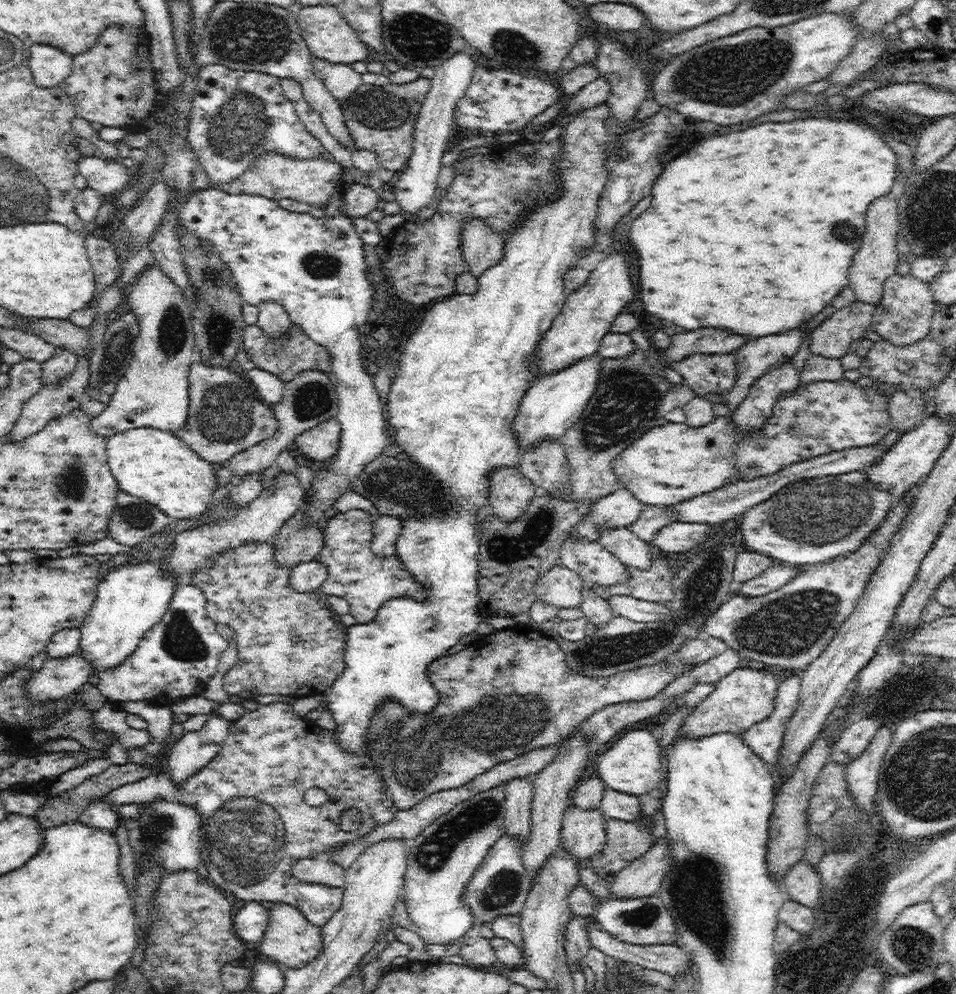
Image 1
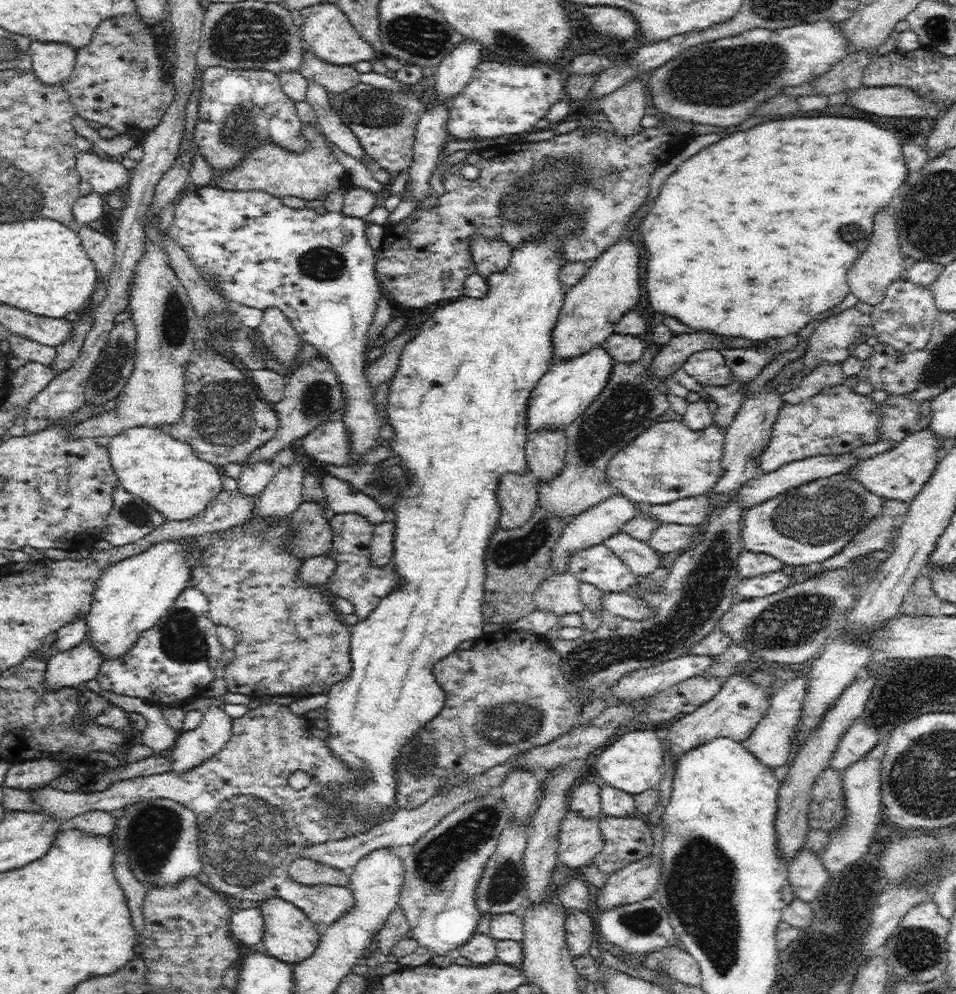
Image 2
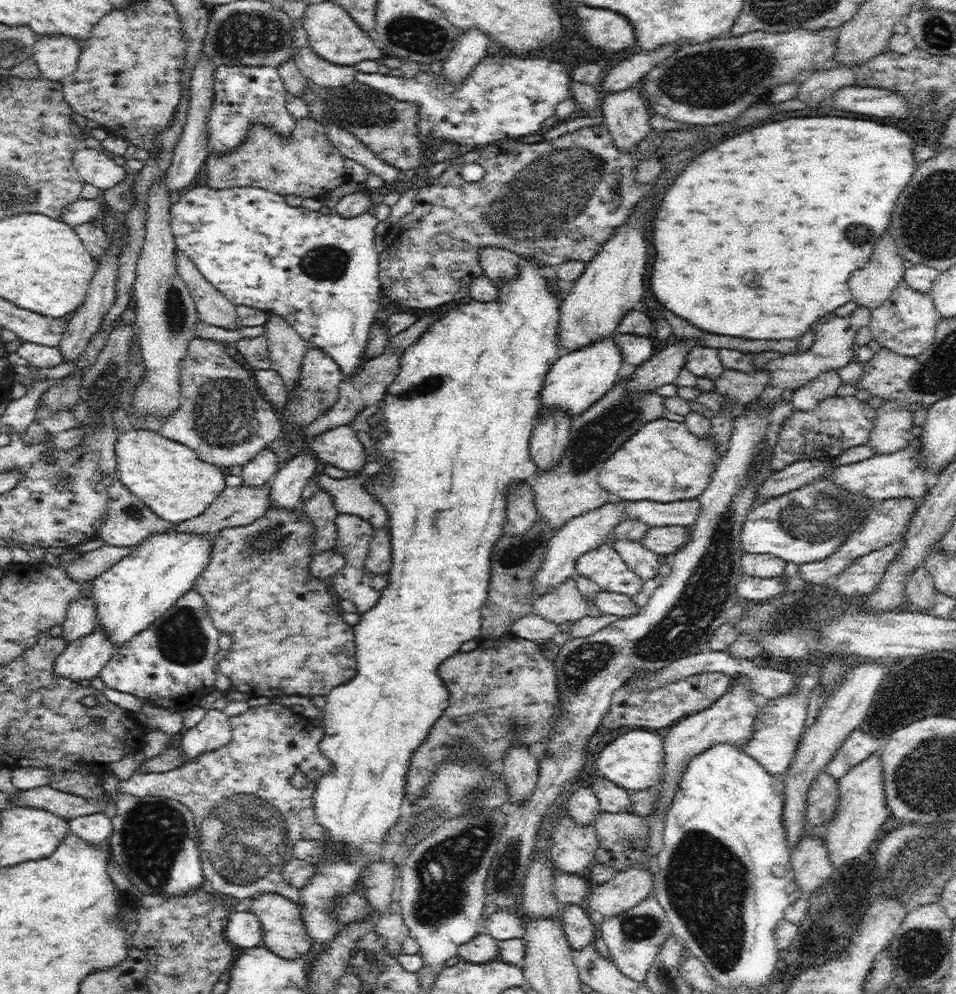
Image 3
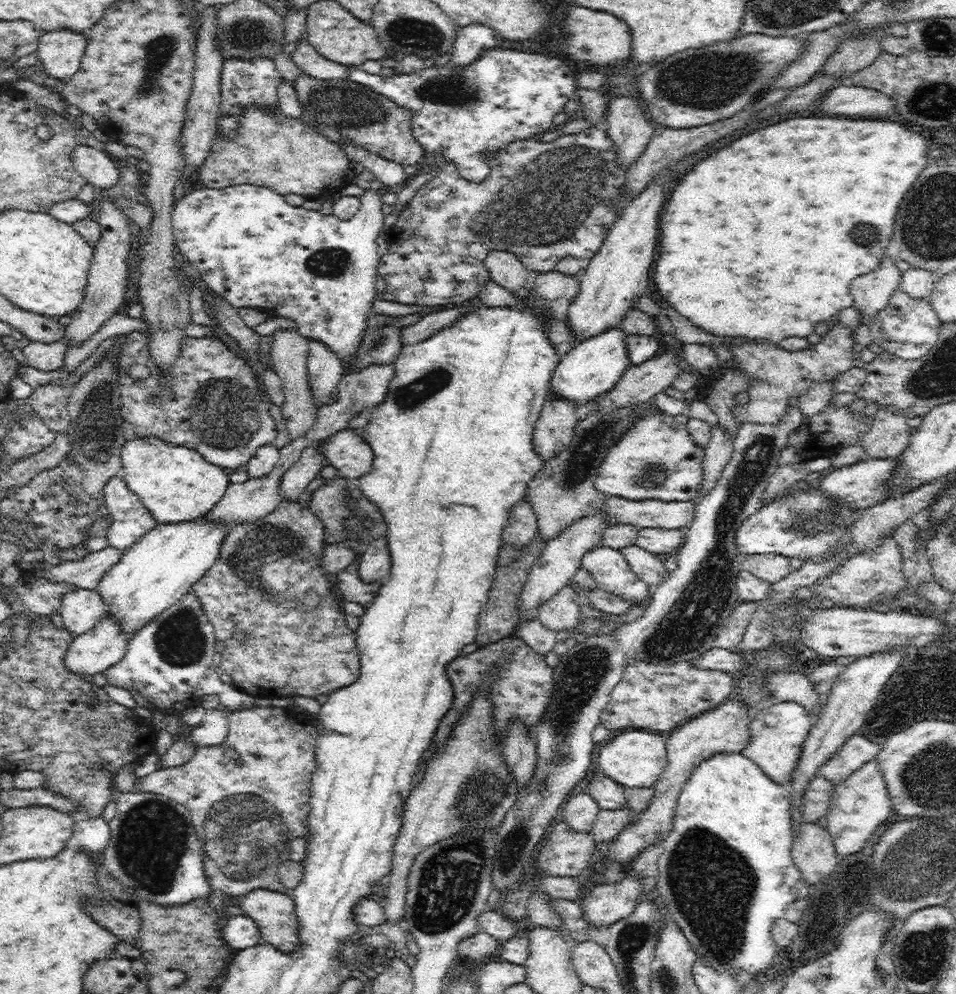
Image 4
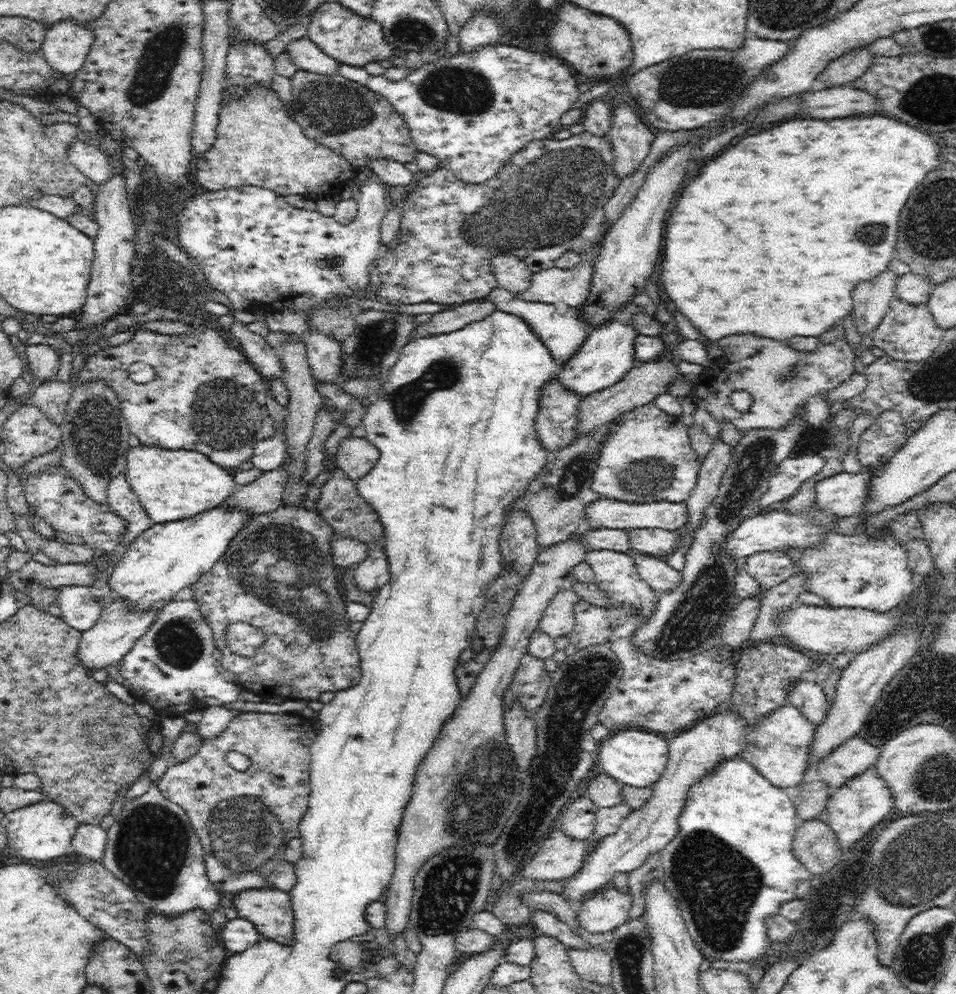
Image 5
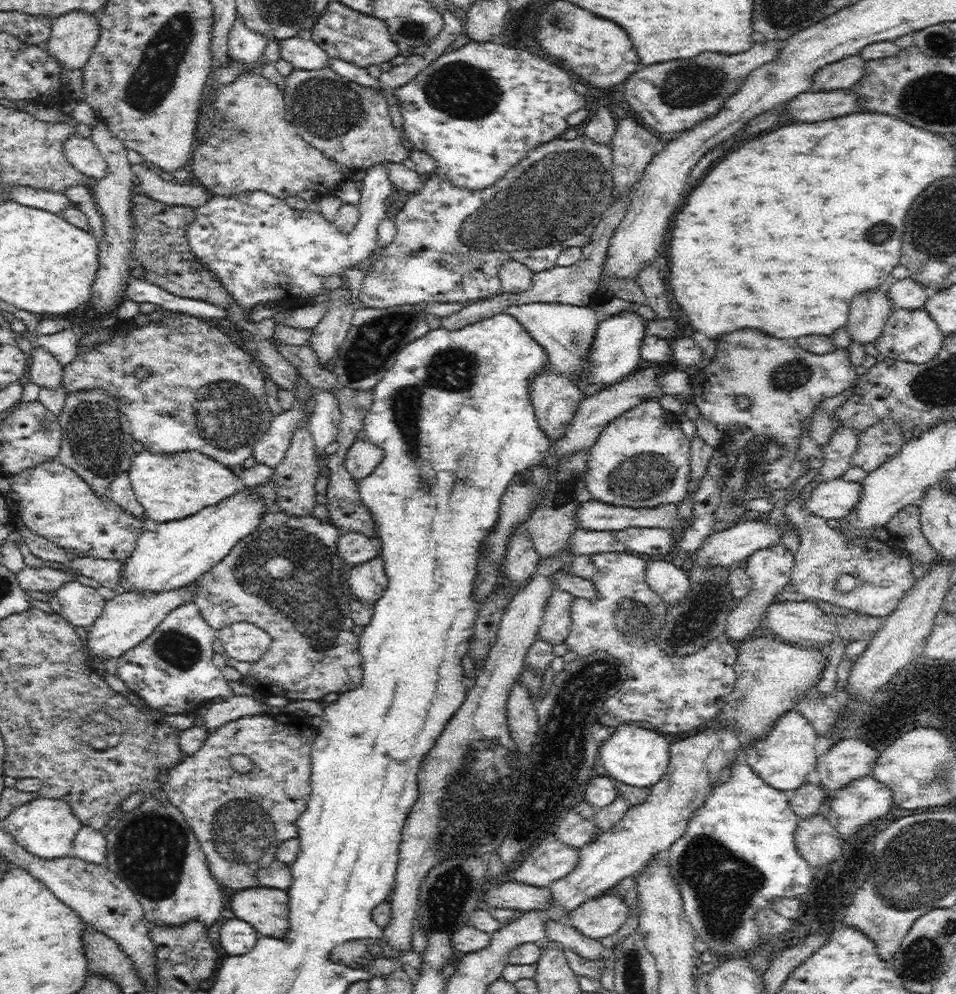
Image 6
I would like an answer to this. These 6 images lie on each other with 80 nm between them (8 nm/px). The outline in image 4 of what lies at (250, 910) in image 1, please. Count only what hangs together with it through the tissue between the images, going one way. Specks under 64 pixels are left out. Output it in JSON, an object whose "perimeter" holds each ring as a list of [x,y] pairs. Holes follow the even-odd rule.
{"perimeter":[[[246,915],[226,917],[222,922],[221,936],[232,949],[238,951],[257,946],[262,942],[257,924]]]}

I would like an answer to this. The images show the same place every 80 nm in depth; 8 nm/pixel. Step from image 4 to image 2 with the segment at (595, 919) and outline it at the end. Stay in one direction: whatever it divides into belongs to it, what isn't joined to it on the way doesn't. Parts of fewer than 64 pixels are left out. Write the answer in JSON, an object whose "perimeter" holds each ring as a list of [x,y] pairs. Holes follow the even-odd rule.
{"perimeter":[[[649,853],[613,872],[598,892],[597,905],[600,910],[640,903],[655,896],[661,876],[660,861],[660,856],[650,857]]]}

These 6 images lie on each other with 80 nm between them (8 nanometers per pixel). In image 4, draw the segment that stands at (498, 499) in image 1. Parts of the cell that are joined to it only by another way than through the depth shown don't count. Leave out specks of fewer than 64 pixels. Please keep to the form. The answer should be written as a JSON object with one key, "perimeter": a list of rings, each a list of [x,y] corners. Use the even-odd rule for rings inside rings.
{"perimeter":[[[527,498],[512,506],[505,525],[501,542],[503,546],[522,548],[537,536],[537,516]]]}

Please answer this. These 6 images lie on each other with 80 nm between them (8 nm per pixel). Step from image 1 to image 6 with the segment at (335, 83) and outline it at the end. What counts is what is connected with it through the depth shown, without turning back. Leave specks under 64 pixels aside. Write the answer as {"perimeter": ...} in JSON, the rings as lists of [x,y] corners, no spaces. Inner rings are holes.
{"perimeter":[[[298,36],[281,39],[280,53],[281,58],[295,69],[318,70],[330,66],[328,54],[312,39],[305,40]]]}

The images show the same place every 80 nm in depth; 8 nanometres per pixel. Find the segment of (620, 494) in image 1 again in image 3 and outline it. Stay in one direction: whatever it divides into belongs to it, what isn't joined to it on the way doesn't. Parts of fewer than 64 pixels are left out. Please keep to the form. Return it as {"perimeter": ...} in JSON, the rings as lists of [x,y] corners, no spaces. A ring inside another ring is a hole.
{"perimeter":[[[611,499],[606,504],[602,504],[600,508],[571,518],[566,524],[563,524],[555,532],[552,541],[548,543],[544,560],[536,571],[533,582],[533,596],[548,594],[548,592],[556,590],[562,582],[566,582],[568,578],[575,576],[574,566],[576,566],[576,560],[582,554],[595,550],[602,544],[610,543],[619,522],[624,517],[626,517],[624,507],[619,504],[619,501]]]}

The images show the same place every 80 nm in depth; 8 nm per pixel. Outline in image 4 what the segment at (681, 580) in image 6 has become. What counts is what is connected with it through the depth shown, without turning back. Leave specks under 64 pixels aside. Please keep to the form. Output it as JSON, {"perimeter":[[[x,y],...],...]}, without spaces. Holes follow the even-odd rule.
{"perimeter":[[[634,544],[620,550],[630,569],[647,585],[658,586],[669,576],[666,567],[657,554],[652,554]]]}

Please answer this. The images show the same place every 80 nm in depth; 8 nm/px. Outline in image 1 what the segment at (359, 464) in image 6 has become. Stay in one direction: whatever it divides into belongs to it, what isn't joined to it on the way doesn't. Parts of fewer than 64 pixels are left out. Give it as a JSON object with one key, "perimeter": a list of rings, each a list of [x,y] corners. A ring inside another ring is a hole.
{"perimeter":[[[331,418],[330,421],[320,423],[318,427],[299,435],[295,442],[305,457],[314,463],[317,461],[324,463],[335,456],[340,438],[340,424]]]}

